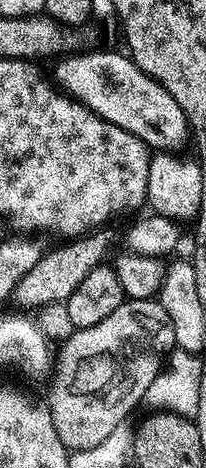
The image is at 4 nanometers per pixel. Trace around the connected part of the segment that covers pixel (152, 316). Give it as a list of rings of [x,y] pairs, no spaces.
[[[129,299],[123,300],[123,303],[120,307],[116,307],[116,311],[112,311],[112,315],[108,315],[108,319],[100,319],[100,323],[96,323],[96,327],[88,327],[87,329],[74,329],[71,332],[71,337],[67,339],[66,342],[62,345],[62,357],[60,353],[60,360],[56,365],[56,377],[58,373],[58,382],[54,385],[54,390],[50,393],[50,401],[48,400],[48,408],[52,419],[56,423],[56,433],[60,435],[60,439],[65,443],[67,450],[73,451],[75,449],[91,449],[92,447],[100,447],[100,443],[104,443],[104,439],[108,439],[108,435],[112,435],[112,431],[116,431],[118,425],[123,424],[127,420],[126,416],[137,407],[138,404],[142,405],[146,400],[146,392],[148,391],[149,385],[152,383],[152,379],[156,379],[156,375],[160,372],[163,367],[163,364],[167,357],[170,356],[170,352],[176,348],[174,343],[174,336],[172,335],[172,319],[168,319],[168,311],[164,311],[164,307],[156,299],[151,299],[149,301],[132,301]]]

